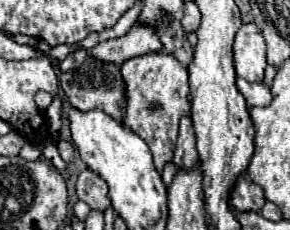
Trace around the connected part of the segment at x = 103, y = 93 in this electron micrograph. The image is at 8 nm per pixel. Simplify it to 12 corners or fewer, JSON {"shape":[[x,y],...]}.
{"shape":[[87,58],[61,88],[81,110],[123,120],[119,64]]}

